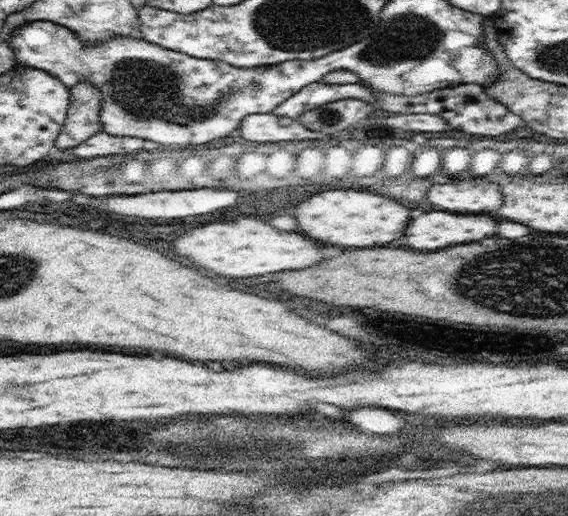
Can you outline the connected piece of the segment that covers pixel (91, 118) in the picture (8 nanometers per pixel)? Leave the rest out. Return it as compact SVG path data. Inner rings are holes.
M80 81L69 89L70 105L60 134L56 136L58 149L75 148L100 132L102 93L88 81Z

